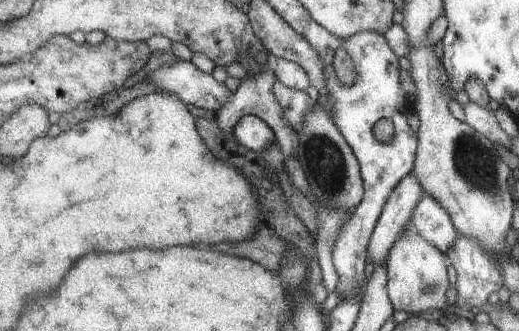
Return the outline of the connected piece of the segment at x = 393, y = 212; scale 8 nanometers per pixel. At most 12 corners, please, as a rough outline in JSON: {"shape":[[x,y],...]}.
{"shape":[[411,172],[391,189],[366,248],[375,267],[425,194]]}

